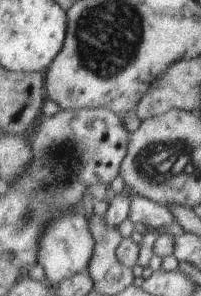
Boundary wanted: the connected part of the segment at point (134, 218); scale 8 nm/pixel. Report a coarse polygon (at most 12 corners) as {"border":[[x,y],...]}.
{"border":[[132,198],[130,219],[147,228],[178,222],[170,208]]}

